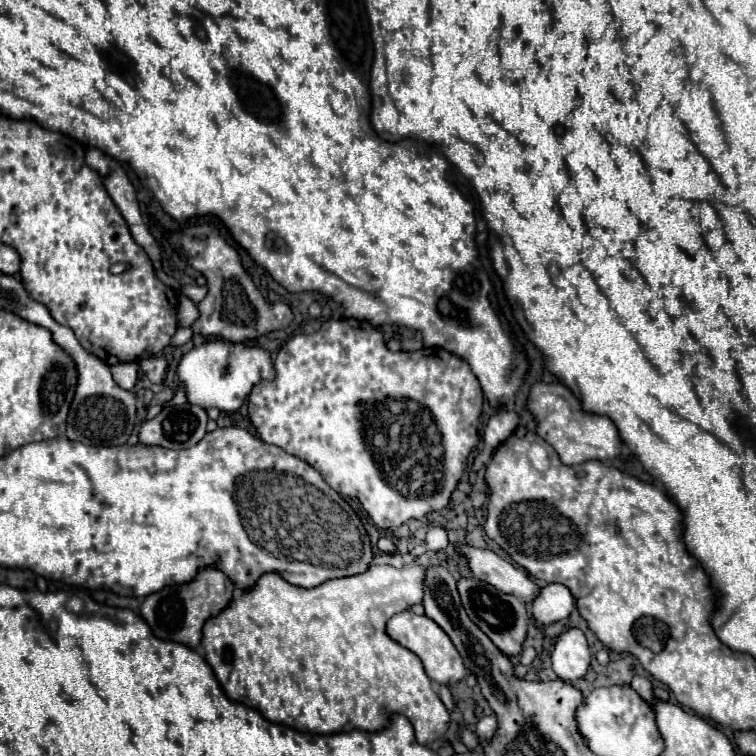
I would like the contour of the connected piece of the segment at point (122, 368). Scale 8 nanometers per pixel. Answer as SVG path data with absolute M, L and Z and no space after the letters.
M136 362L116 364L116 366L112 366L112 376L120 388L132 390L132 378L138 378L138 364Z

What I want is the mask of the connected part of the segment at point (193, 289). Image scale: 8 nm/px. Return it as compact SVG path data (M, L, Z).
M182 286L180 292L186 298L190 298L192 302L200 302L200 298L204 298L204 294L206 294L206 286Z

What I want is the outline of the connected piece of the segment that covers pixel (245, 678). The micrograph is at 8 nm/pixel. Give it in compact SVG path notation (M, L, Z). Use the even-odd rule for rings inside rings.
M414 562L410 566L404 566L404 568L394 568L390 564L382 564L382 566L370 566L370 570L366 570L364 574L352 576L352 578L328 580L328 582L324 582L324 584L320 584L316 588L304 590L304 588L298 588L298 586L292 586L292 584L284 582L284 578L280 578L274 572L264 574L256 582L256 586L252 590L242 592L242 596L240 598L234 598L226 610L222 610L218 616L210 618L204 624L204 636L202 636L204 658L214 668L216 680L218 680L220 688L224 690L224 694L228 696L228 700L238 702L238 704L244 704L246 708L258 710L264 718L268 718L274 724L284 724L284 726L288 726L292 730L312 732L312 734L338 734L338 732L352 732L352 730L380 732L380 730L384 730L388 726L390 716L402 714L402 716L406 716L412 722L414 732L416 732L416 740L420 744L430 744L430 742L434 742L434 740L438 740L438 738L444 736L444 732L448 730L448 724L450 724L450 714L444 708L444 704L438 698L438 694L432 690L432 682L426 676L420 658L414 652L410 652L404 646L400 646L398 642L394 642L386 634L386 630L384 630L386 622L394 614L404 612L404 610L410 610L414 604L422 604L422 598L424 598L424 588L422 588L424 586L424 576L426 576L426 566L422 566L418 562Z

